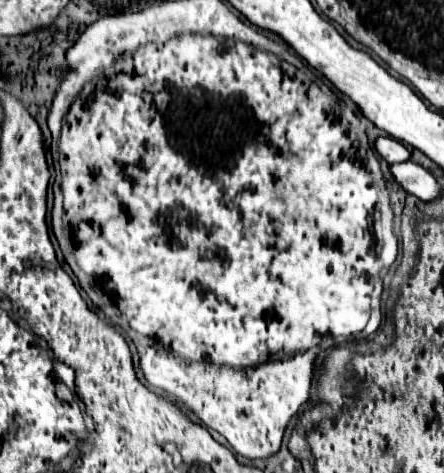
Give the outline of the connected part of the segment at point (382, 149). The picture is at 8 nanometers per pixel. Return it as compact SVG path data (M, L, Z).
M378 138L374 148L388 164L400 164L400 162L408 162L410 160L408 148L402 142L394 140L394 138Z

